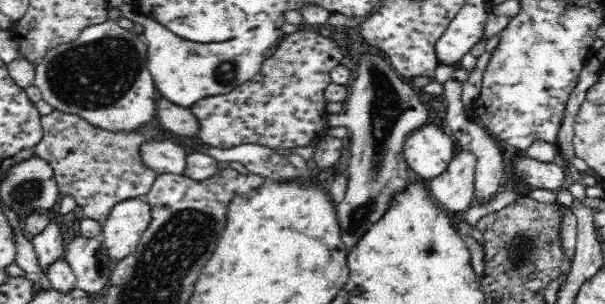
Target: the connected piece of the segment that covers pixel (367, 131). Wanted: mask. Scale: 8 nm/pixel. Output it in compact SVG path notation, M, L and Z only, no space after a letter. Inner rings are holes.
M374 47L360 54L356 61L356 78L350 94L345 99L346 111L329 116L329 127L346 127L351 134L350 161L346 177L346 191L342 202L337 205L336 217L341 229L342 241L347 249L352 249L360 237L390 209L396 194L401 194L412 180L412 173L405 161L403 147L406 138L417 129L430 123L435 115L432 109L420 103L418 95L400 78L387 58Z

